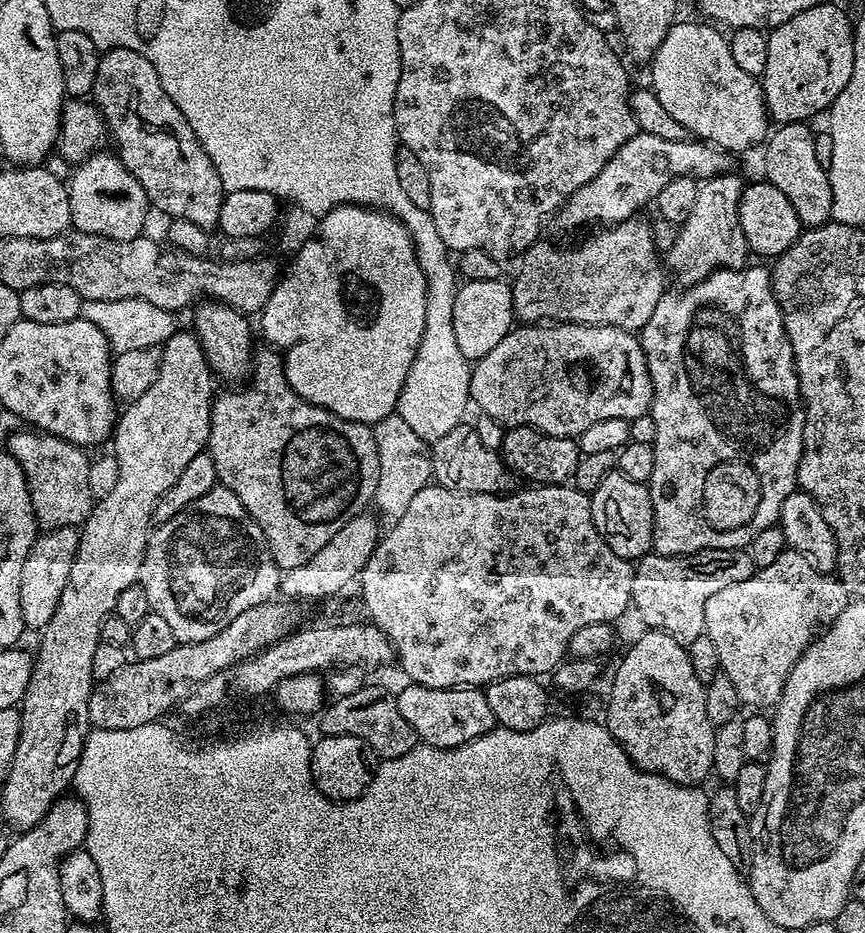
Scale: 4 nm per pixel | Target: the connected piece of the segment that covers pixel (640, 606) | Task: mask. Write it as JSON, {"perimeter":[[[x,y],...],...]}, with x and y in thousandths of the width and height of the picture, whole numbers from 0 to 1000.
{"perimeter":[[[813,587],[797,596],[750,594],[734,601],[731,614],[731,646],[746,674],[769,677],[779,688],[794,691],[815,681],[816,645],[851,624],[862,624],[875,610],[869,595],[859,587]]]}

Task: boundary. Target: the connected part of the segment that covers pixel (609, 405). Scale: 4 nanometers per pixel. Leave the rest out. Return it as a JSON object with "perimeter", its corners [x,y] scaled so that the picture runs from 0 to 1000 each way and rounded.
{"perimeter":[[[593,354],[562,379],[560,386],[546,390],[541,423],[547,434],[560,441],[563,449],[587,459],[617,459],[630,467],[668,469],[687,452],[701,448],[729,451],[731,377],[717,364],[694,364],[689,354],[652,354],[657,356],[600,356]]]}

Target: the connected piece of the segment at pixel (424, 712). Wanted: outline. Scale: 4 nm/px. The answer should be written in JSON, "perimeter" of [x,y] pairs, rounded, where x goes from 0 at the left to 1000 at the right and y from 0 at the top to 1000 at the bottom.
{"perimeter":[[[468,732],[467,738],[458,742],[460,765],[469,770],[475,788],[497,802],[533,802],[546,793],[575,779],[571,761],[562,752],[555,737],[517,737],[502,740],[486,733]]]}

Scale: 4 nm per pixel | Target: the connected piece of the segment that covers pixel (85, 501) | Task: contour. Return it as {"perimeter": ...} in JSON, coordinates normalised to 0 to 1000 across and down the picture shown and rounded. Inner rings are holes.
{"perimeter":[[[28,461],[14,467],[12,488],[25,499],[35,525],[43,563],[47,567],[89,566],[106,550],[104,529],[104,489],[98,481],[45,461]]]}

